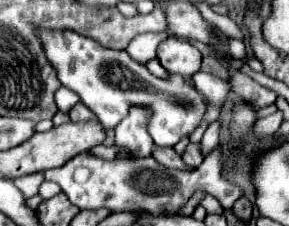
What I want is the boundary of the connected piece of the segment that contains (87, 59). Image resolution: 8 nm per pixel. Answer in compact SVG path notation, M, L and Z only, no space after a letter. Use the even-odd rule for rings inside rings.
M40 32L44 42L44 52L52 66L56 68L62 86L70 88L80 96L80 100L100 118L106 130L116 128L122 118L128 116L132 106L150 108L152 116L148 120L148 132L156 146L174 146L176 140L190 136L206 116L204 96L190 86L180 74L170 74L168 78L156 78L146 66L134 62L124 50L108 50L98 42L84 38L76 32Z

